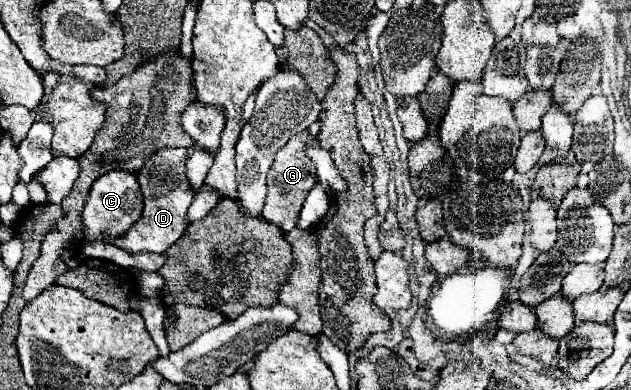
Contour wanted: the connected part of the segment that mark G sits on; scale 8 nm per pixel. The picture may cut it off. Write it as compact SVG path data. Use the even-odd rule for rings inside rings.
M299 133L295 137L291 137L287 141L285 147L281 147L275 155L275 161L267 173L267 199L265 199L265 207L263 207L263 219L277 225L283 233L291 231L297 223L299 211L303 207L303 201L309 193L309 189L315 185L317 175L315 175L315 165L309 161L309 157L303 153L303 145L305 145L305 133Z

